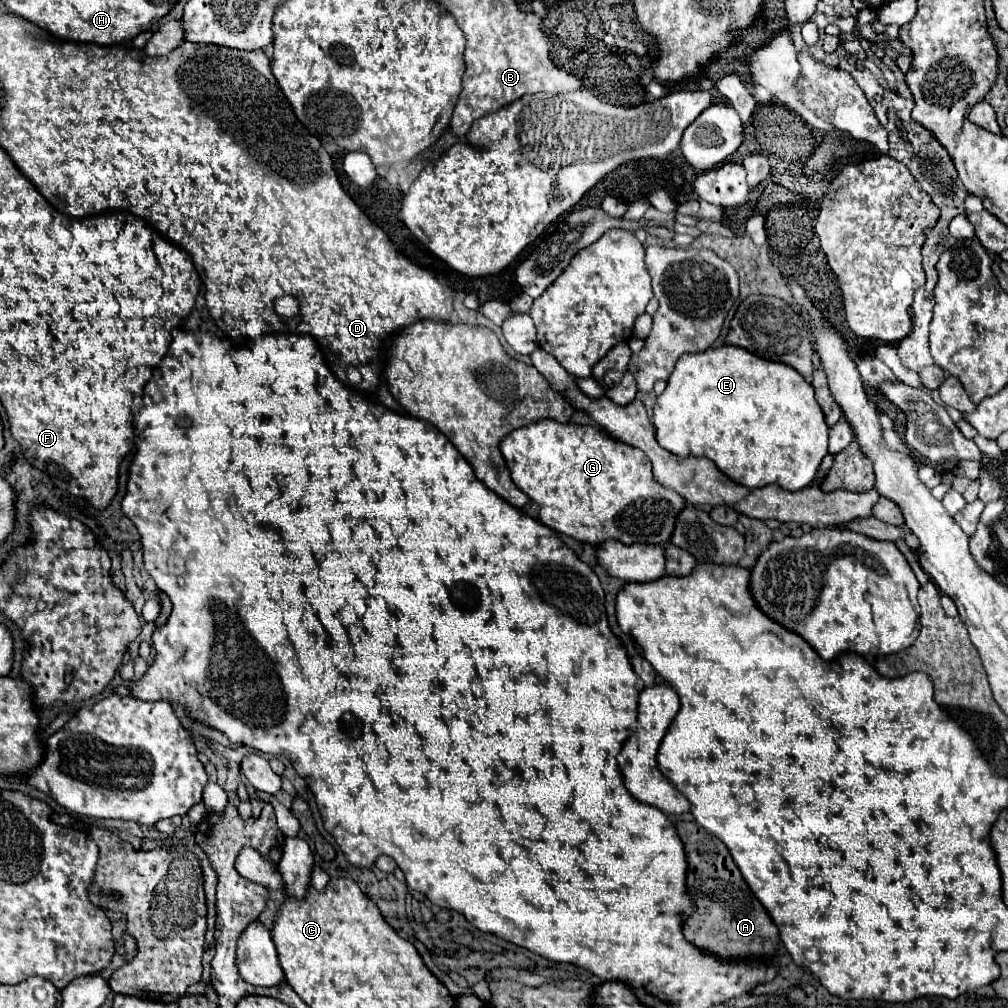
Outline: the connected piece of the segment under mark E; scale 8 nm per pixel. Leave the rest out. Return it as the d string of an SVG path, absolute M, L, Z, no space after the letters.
M722 346L722 348L708 348L706 352L700 354L684 354L678 360L678 366L674 370L676 374L670 376L666 390L658 396L656 406L654 406L654 428L656 428L656 440L662 448L666 448L668 452L674 452L676 456L686 458L688 452L692 456L698 458L710 458L730 480L748 486L748 488L762 488L766 484L778 484L784 490L802 490L806 486L812 484L812 480L816 478L816 472L822 464L822 458L828 454L828 424L824 420L824 414L814 398L814 388L812 384L808 384L804 380L804 376L800 372L796 372L792 366L788 364L778 364L778 362L770 362L770 360L762 360L754 354L750 354L744 348L738 346Z

